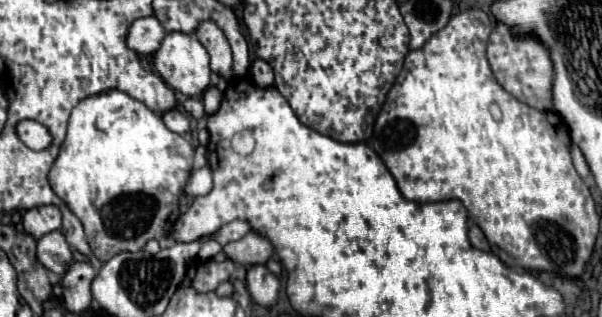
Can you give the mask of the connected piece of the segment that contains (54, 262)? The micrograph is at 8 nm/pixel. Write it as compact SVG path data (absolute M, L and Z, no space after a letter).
M59 230L49 232L37 240L37 260L57 276L67 272L67 266L71 264L71 248Z

